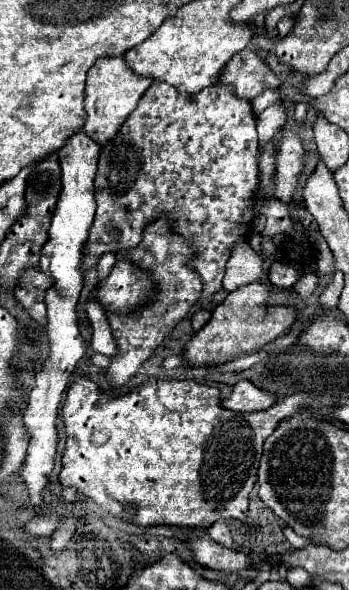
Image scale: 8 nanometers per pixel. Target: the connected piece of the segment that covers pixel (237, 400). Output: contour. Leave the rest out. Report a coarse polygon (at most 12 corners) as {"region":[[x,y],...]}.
{"region":[[239,381],[221,401],[231,411],[263,411],[273,395]]}

